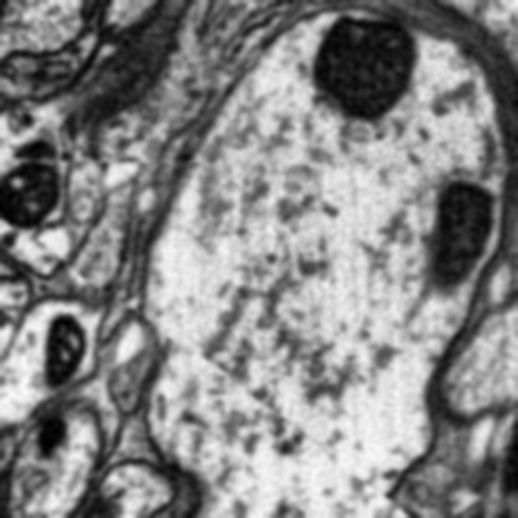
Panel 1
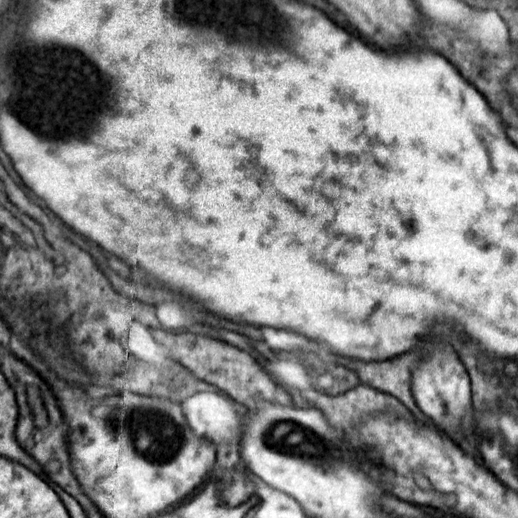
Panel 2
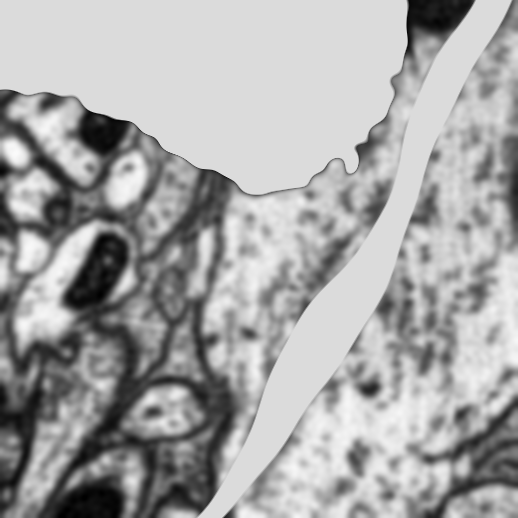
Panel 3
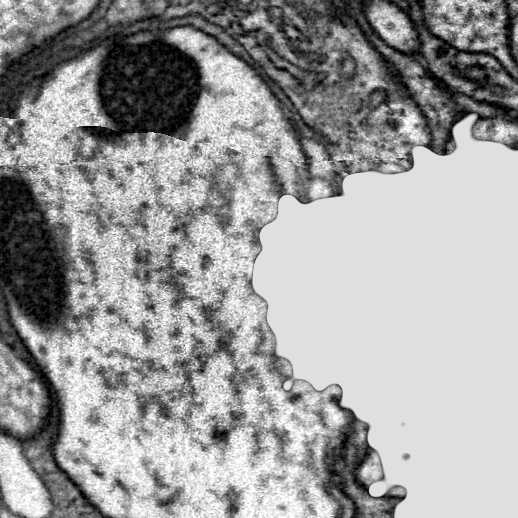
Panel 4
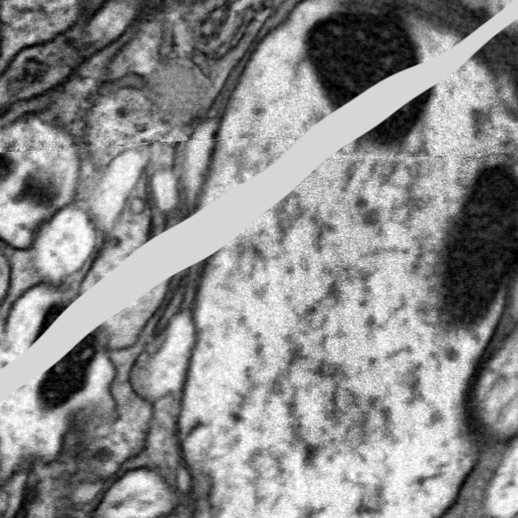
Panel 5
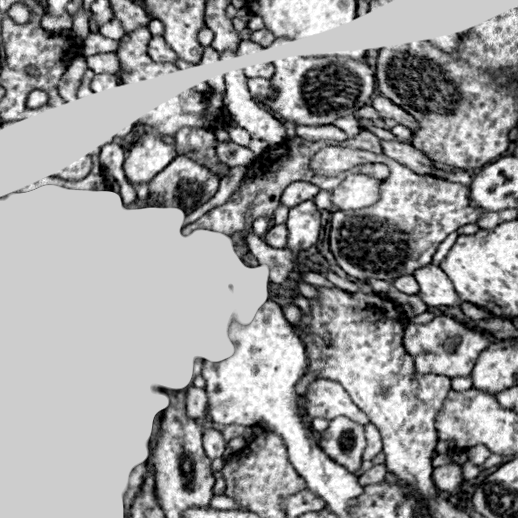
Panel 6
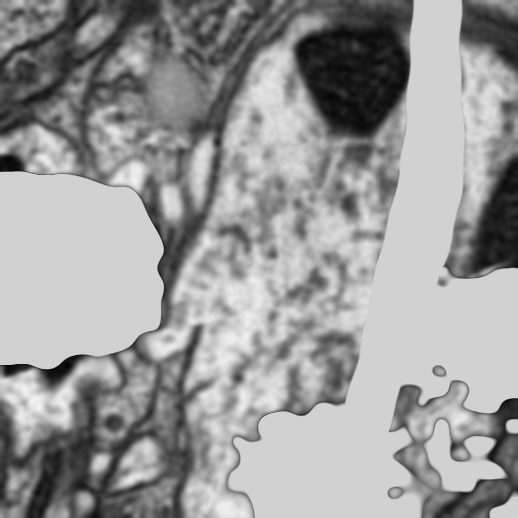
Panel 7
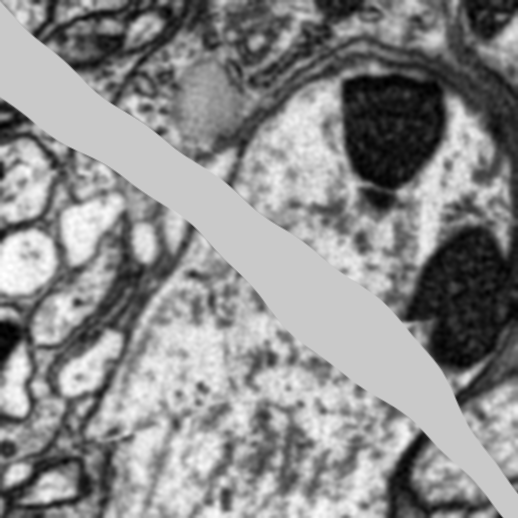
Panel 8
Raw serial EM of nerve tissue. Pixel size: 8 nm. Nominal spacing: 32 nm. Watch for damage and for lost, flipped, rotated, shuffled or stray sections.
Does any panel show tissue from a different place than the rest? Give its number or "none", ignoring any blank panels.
6

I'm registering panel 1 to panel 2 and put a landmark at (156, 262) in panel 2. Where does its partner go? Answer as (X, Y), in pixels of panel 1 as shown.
(199, 183)

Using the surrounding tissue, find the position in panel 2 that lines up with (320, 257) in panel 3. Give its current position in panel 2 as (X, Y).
(306, 226)

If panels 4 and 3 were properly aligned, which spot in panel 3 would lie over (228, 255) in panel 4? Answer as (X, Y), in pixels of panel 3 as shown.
(318, 192)

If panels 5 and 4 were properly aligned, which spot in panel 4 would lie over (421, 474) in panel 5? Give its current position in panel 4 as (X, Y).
(115, 470)

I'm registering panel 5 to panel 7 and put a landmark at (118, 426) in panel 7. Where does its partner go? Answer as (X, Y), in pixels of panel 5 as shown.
(108, 460)

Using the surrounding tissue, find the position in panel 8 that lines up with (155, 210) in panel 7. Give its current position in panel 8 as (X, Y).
(127, 241)

